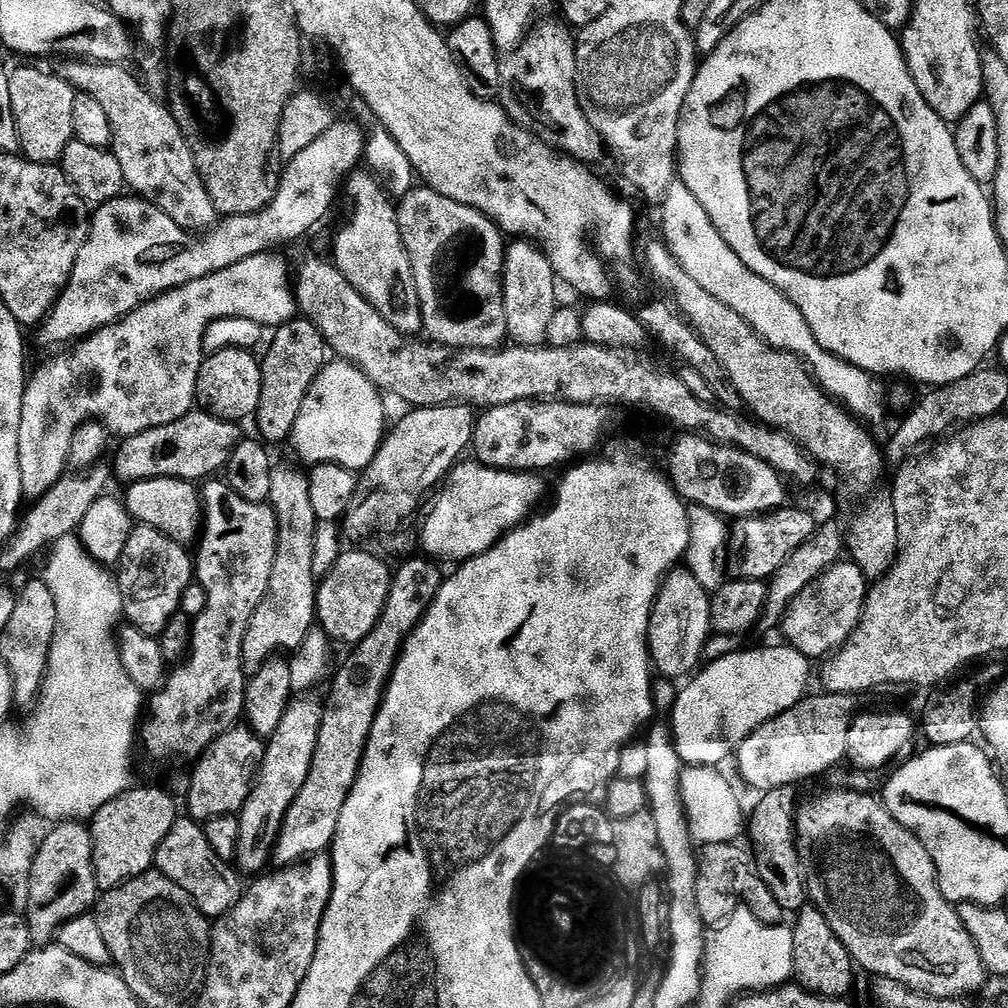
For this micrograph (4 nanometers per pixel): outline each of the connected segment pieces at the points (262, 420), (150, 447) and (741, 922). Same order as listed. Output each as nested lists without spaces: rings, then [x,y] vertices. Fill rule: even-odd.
[[[297,318],[282,325],[275,329],[274,335],[267,345],[268,353],[262,356],[262,398],[254,417],[256,428],[260,431],[259,439],[268,446],[287,445],[291,441],[294,422],[298,422],[302,402],[317,374],[330,360],[330,349],[323,334],[307,318]]]
[[[193,410],[166,426],[123,437],[116,452],[116,476],[124,480],[125,485],[137,484],[139,480],[157,480],[163,476],[189,482],[207,481],[227,465],[242,439],[239,428],[233,421],[218,419],[203,410]]]
[[[737,907],[722,927],[707,937],[703,960],[703,995],[712,1000],[723,996],[763,994],[785,987],[794,976],[792,928],[763,924],[748,908]]]

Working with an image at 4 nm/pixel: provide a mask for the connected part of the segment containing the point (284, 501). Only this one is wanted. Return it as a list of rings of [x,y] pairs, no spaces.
[[[284,464],[272,469],[272,494],[270,503],[276,511],[278,537],[274,570],[270,574],[270,586],[250,618],[246,638],[242,642],[242,662],[245,677],[258,674],[272,656],[283,653],[283,648],[295,650],[304,645],[304,640],[317,623],[316,593],[318,578],[314,574],[314,534],[317,518],[310,502],[308,472]]]

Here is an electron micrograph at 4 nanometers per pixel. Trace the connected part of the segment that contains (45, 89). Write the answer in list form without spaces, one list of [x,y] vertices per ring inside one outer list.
[[[12,68],[10,106],[14,110],[16,129],[24,159],[35,164],[56,164],[63,161],[64,151],[74,139],[74,98],[77,91],[58,74],[52,76],[40,68]]]

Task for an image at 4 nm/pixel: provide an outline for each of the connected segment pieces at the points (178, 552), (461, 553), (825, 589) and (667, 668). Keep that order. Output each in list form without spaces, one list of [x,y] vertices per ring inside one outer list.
[[[135,525],[118,563],[124,615],[131,627],[156,638],[181,611],[183,594],[194,580],[193,557],[184,552],[187,552],[185,545],[154,530],[154,526]]]
[[[470,460],[470,462],[460,462],[457,463],[452,471],[448,474],[445,484],[443,485],[444,490],[441,492],[435,506],[434,510],[429,514],[426,524],[423,530],[420,530],[420,544],[422,548],[425,548],[425,552],[429,557],[444,561],[444,560],[456,560],[455,562],[463,562],[466,560],[471,560],[476,556],[480,556],[484,552],[488,552],[493,545],[497,544],[501,539],[504,538],[509,532],[515,530],[515,528],[523,525],[532,515],[532,510],[539,504],[540,500],[543,498],[546,492],[546,484],[541,479],[541,475],[534,472],[527,471],[498,471],[493,468],[487,468],[483,464]]]
[[[839,562],[827,568],[790,602],[782,623],[785,641],[789,645],[792,643],[801,656],[831,656],[854,634],[864,613],[869,587],[870,580],[853,562]]]
[[[675,568],[665,576],[648,627],[649,657],[657,673],[665,679],[689,677],[701,665],[704,646],[712,634],[710,600],[709,589],[700,584],[688,569]]]

